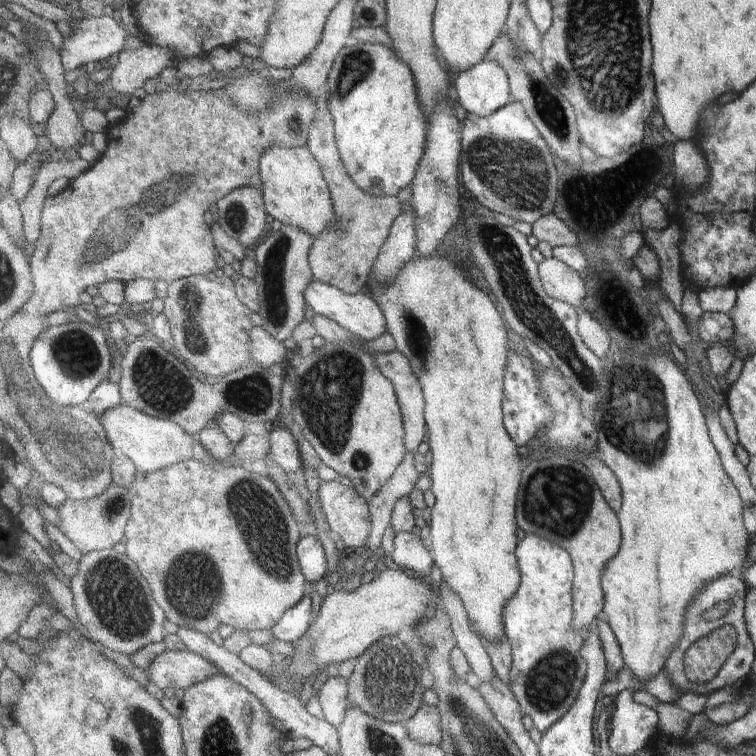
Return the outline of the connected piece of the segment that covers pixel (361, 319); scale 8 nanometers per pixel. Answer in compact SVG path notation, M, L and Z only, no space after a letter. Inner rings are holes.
M313 279L307 285L305 296L307 304L314 310L315 314L323 315L338 322L359 338L363 338L363 340L375 340L381 334L388 332L388 322L386 321L385 313L374 297L361 293L350 295L332 284L317 279Z

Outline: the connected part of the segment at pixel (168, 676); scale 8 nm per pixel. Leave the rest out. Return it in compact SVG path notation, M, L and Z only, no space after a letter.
M167 650L161 653L151 666L145 671L152 689L165 690L165 688L181 688L186 691L190 686L197 684L198 682L207 680L215 675L225 675L217 665L209 662L206 658L203 658L200 654L193 652L192 650Z

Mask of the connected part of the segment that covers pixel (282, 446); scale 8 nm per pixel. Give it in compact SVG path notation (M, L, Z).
M278 424L271 426L269 433L273 460L277 461L287 472L297 472L305 468L299 446L289 429Z

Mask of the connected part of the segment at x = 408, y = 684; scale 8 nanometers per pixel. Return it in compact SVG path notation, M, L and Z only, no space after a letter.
M398 636L385 637L376 642L357 657L353 664L355 669L347 679L348 708L354 707L377 720L405 724L425 704L426 690L421 682L423 670L415 662L411 649Z

